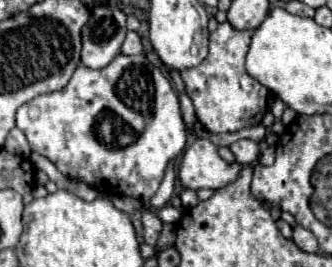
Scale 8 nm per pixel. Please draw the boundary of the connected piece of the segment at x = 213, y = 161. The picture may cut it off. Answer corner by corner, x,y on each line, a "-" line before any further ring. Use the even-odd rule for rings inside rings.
197,139
181,157
179,181
185,189
199,191
203,187
221,189
235,181
241,171
239,163
229,165
217,153
217,145
209,139

